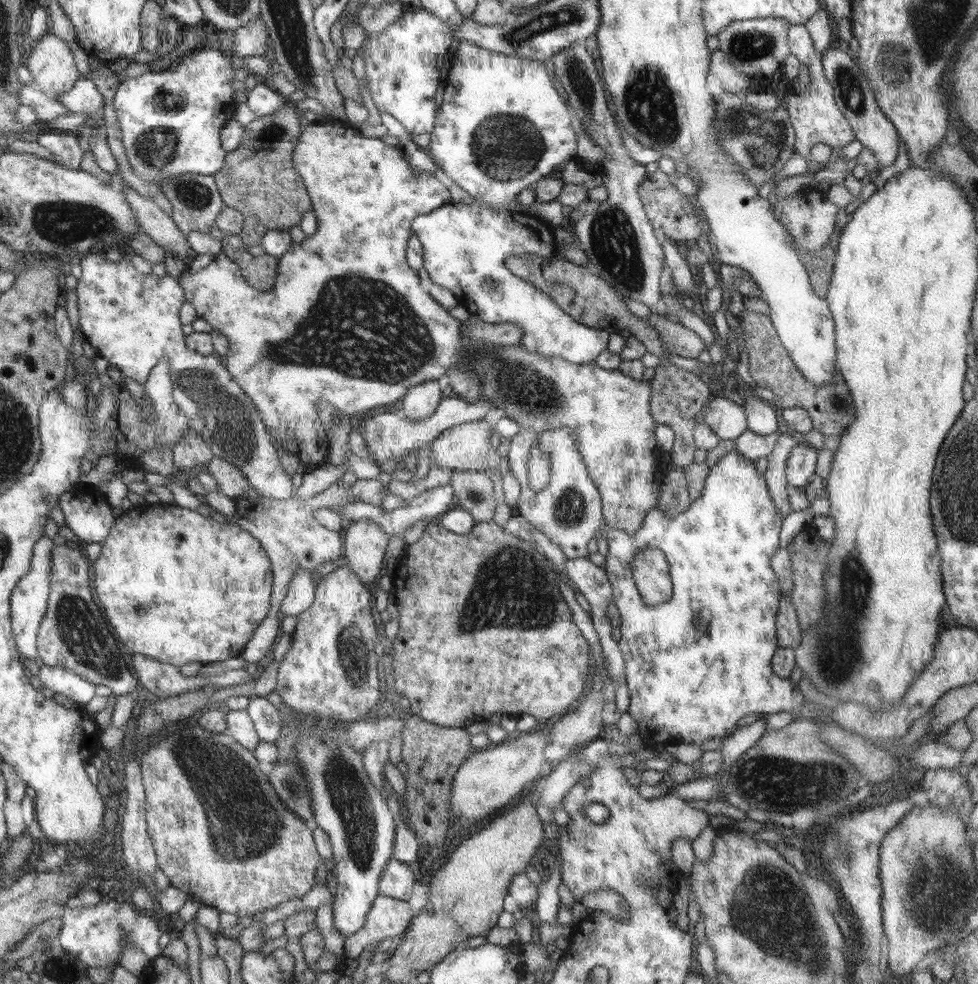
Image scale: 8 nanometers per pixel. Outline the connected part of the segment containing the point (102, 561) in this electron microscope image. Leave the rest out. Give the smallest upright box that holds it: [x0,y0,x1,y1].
[92,505,273,666]

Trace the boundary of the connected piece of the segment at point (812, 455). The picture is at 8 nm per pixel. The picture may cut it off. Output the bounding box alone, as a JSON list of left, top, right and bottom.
[785,440,817,488]

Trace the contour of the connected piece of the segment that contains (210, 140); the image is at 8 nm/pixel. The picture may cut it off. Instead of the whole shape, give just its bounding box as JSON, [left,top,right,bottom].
[113,50,236,184]

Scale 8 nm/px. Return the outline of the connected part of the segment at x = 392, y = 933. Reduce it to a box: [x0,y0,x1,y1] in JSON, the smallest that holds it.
[345,896,412,959]

